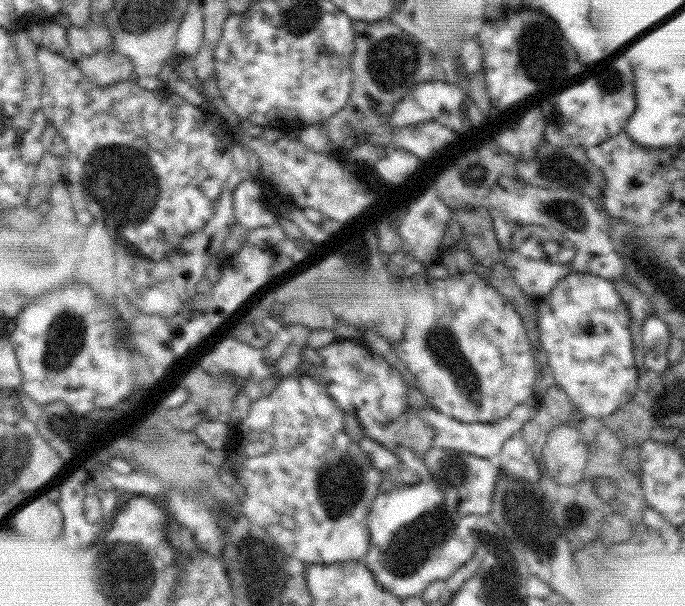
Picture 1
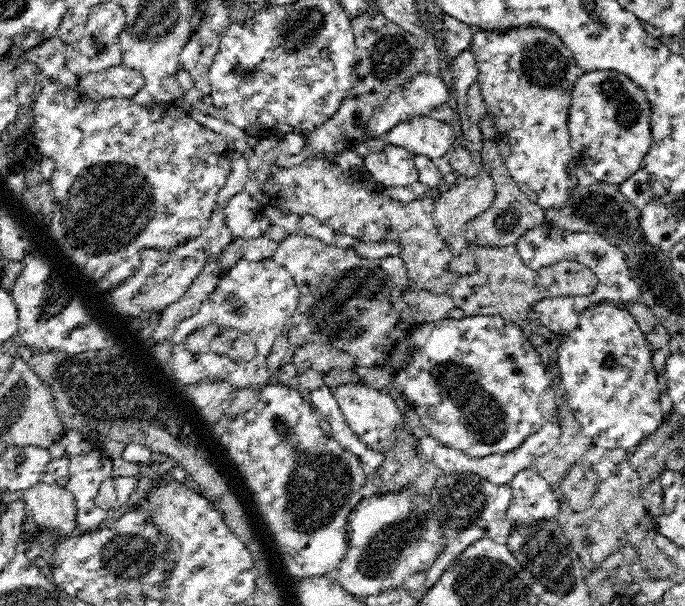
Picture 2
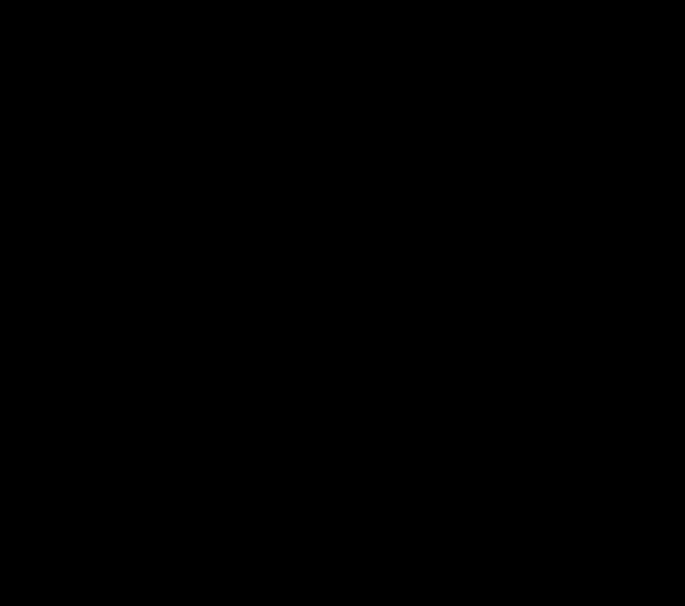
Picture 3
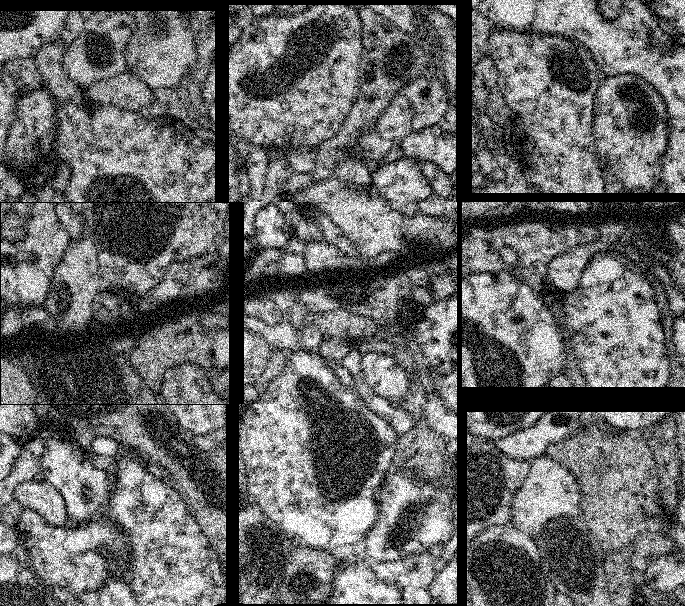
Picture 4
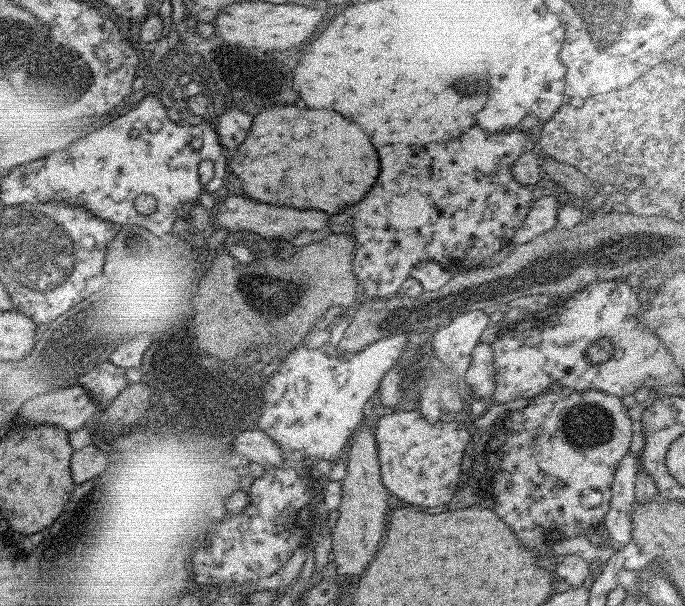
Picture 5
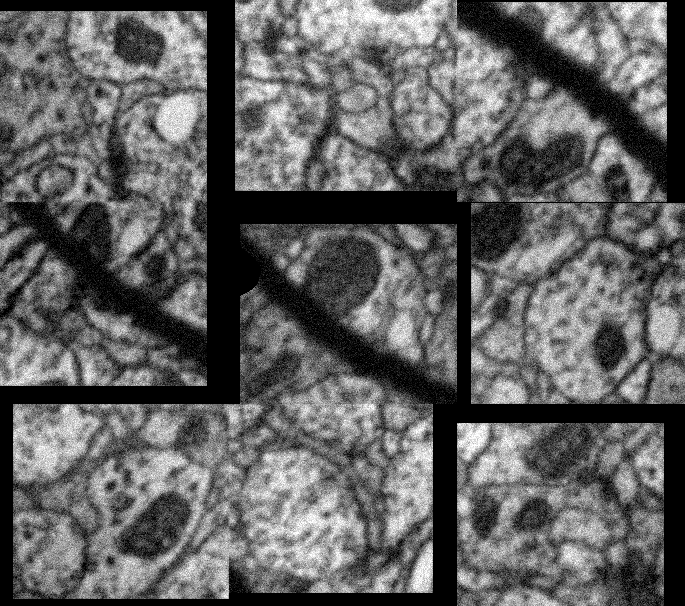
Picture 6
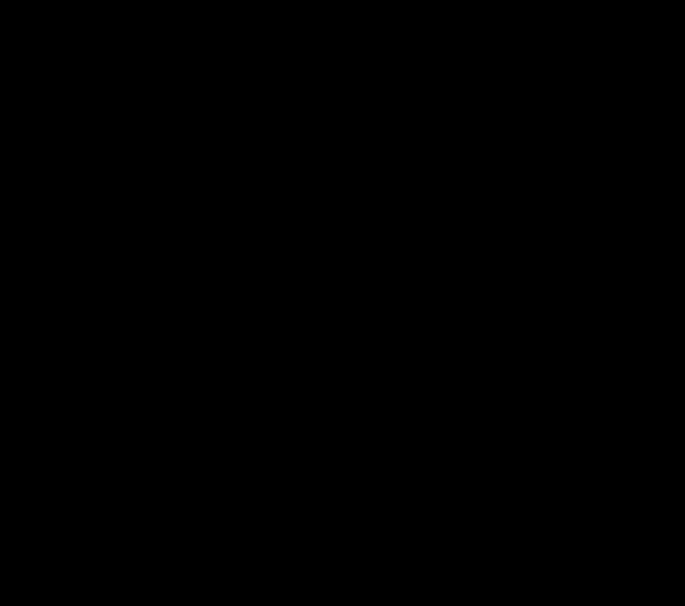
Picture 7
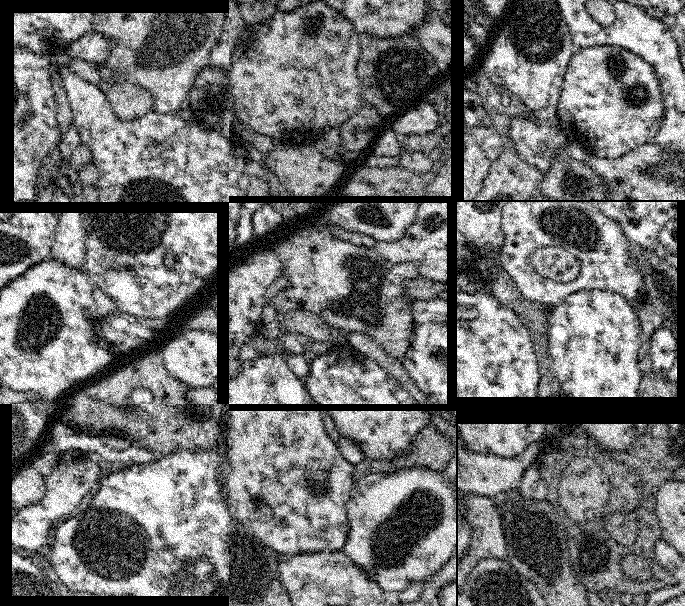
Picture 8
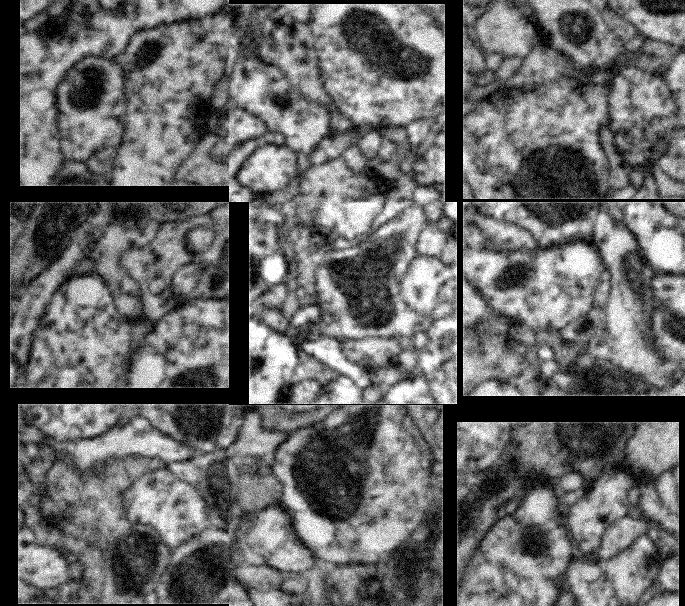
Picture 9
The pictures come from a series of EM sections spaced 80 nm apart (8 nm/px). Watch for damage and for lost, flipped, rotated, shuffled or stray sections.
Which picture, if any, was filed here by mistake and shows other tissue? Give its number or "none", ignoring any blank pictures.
5

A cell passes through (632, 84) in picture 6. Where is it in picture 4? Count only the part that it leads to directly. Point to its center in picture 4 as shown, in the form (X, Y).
(273, 231)

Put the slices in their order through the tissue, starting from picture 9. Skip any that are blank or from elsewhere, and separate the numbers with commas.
9, 4, 2, 1, 8, 6

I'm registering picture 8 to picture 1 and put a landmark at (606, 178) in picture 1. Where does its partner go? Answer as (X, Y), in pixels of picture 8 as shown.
(628, 194)

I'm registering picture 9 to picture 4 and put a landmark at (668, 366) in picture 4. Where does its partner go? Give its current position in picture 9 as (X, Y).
(33, 408)

